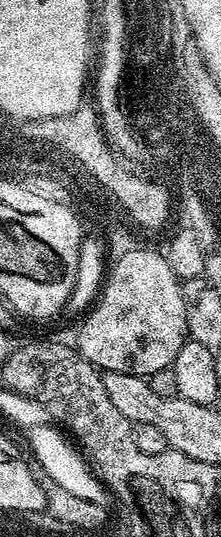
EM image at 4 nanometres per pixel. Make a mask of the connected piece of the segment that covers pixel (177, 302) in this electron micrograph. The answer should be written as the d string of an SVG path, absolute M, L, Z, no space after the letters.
M129 249L117 262L112 262L103 288L95 304L84 314L81 330L77 333L75 348L82 353L98 370L110 373L123 371L127 375L148 378L155 371L170 368L179 355L179 347L189 335L187 315L189 306L183 299L182 280L171 271L169 258L164 252L156 253L153 249Z

